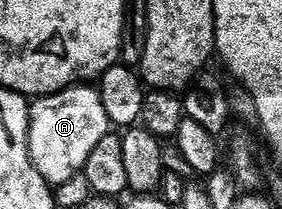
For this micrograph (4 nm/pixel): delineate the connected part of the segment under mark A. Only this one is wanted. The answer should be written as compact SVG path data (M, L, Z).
M75 83L58 89L55 93L35 96L29 102L28 151L36 171L51 186L72 179L72 175L82 172L88 154L104 135L111 132L112 126L108 115L104 115L104 103L100 103L97 88L90 83Z

